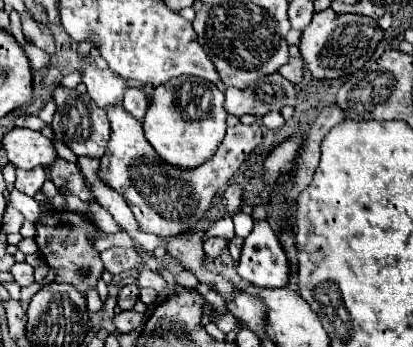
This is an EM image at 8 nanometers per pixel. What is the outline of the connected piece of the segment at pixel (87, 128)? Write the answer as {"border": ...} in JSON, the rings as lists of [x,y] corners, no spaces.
{"border":[[[57,85],[53,91],[53,101],[57,105],[55,115],[53,115],[53,133],[55,139],[65,143],[75,155],[87,155],[87,157],[103,157],[109,141],[109,119],[103,109],[99,109],[87,93],[79,93],[77,89],[67,89],[63,85]]]}

